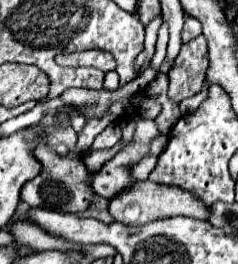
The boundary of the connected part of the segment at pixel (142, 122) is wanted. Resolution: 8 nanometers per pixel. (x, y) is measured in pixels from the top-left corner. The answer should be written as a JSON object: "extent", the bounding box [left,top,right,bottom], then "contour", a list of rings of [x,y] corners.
{"extent":[92,118,162,198],"contour":[[[140,118],[136,124],[134,140],[130,146],[126,146],[120,154],[116,154],[112,160],[108,160],[100,172],[92,176],[92,190],[100,198],[114,198],[114,194],[120,194],[126,190],[126,186],[134,186],[134,178],[130,176],[132,166],[138,164],[144,156],[150,154],[150,142],[162,134],[154,120]]]}

